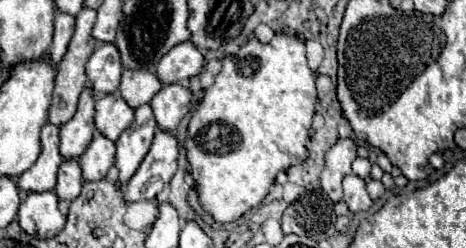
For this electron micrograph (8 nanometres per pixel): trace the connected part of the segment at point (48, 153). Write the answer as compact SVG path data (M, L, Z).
M46 123L40 135L42 153L36 163L18 177L18 189L22 193L44 193L52 191L56 185L56 173L62 163L58 151L58 127Z

